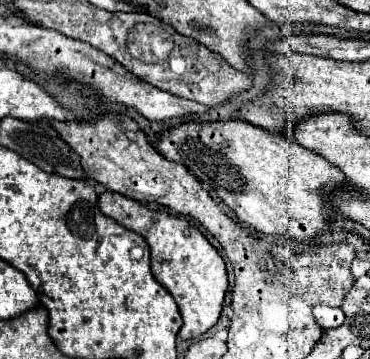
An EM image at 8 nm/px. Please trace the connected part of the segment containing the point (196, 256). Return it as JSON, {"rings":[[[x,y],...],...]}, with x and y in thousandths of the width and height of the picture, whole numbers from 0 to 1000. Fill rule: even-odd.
{"rings":[[[278,535],[268,546],[268,579],[284,602],[305,607],[327,630],[381,652],[397,669],[408,691],[408,758],[424,786],[468,819],[495,886],[484,942],[532,942],[576,914],[597,880],[619,786],[603,719],[538,646],[538,635],[489,602],[468,602],[435,585],[403,585],[370,557],[354,557],[316,535]]]}

